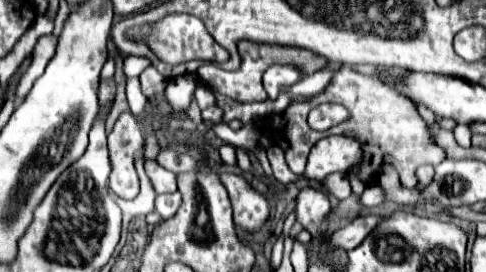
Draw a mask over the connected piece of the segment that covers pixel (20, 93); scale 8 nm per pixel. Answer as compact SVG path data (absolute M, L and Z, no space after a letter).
M49 34L49 36L41 36L39 40L37 40L37 46L35 46L35 50L33 50L33 64L29 66L29 70L23 74L23 78L21 78L21 82L19 82L19 88L17 88L17 104L27 96L27 92L31 90L31 86L33 86L33 82L43 74L43 70L45 70L45 66L47 66L47 62L53 58L53 54L55 54L55 48L57 48L57 38L53 36L53 34Z

